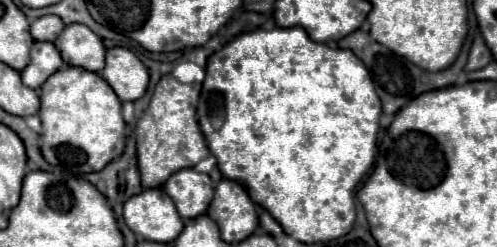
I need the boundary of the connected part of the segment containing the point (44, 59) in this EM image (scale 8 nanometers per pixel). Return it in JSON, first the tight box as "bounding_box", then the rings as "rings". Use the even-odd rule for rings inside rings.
{"bounding_box":[21,42,61,90],"rings":[[[35,42],[31,48],[31,62],[21,72],[23,84],[37,90],[53,72],[61,68],[61,64],[61,54],[51,42]]]}

